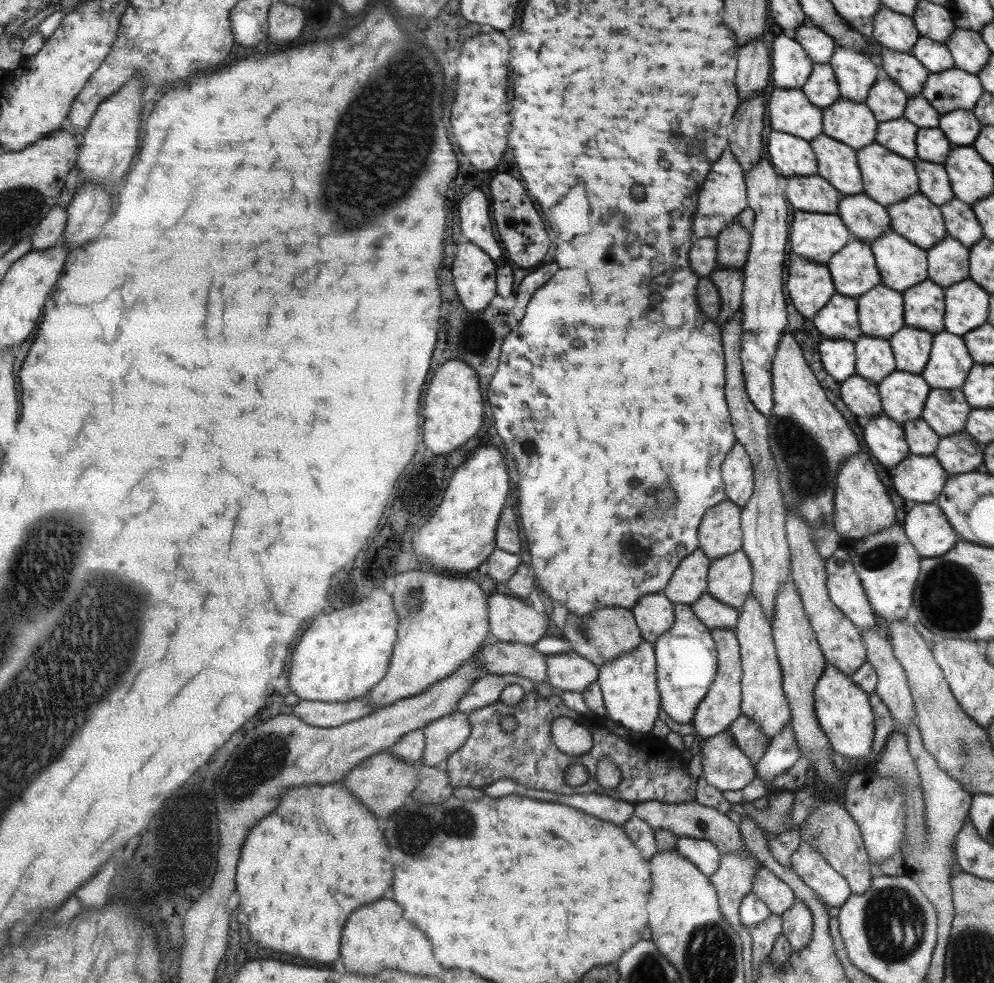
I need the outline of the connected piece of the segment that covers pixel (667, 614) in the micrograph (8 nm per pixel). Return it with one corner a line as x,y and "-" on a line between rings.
663,592
647,594
631,608
641,635
652,644
666,630
673,629
675,609

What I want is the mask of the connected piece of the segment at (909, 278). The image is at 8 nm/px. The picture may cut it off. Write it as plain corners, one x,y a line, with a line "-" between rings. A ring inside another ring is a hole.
894,232
871,243
884,286
900,293
929,278
928,251

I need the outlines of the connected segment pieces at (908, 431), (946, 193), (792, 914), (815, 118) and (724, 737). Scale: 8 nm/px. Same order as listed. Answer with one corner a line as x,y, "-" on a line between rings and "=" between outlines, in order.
924,418
905,422
903,426
911,454
932,456
937,452
942,436
=
916,158
913,160
921,179
921,193
930,199
930,202
941,207
954,200
952,183
949,181
949,173
945,165
934,164
=
804,902
794,904
786,913
781,915
784,934
794,951
808,946
814,935
814,913
=
802,89
770,90
769,130
785,132
812,144
824,132
824,110
814,106
=
727,730
701,742
703,776
708,784
721,792
742,790
757,777
756,767
749,755
736,743

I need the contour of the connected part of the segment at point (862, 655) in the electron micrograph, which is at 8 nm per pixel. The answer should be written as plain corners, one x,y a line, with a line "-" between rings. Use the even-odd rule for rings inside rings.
796,513
788,514
785,528
788,531
789,551
792,552
792,580
804,603
805,613
817,635
828,664
836,666
846,675
856,673
867,662
868,654
865,649
861,631
842,612
829,597
828,574
826,574
826,560
818,555
818,547
812,539
812,527
798,517

